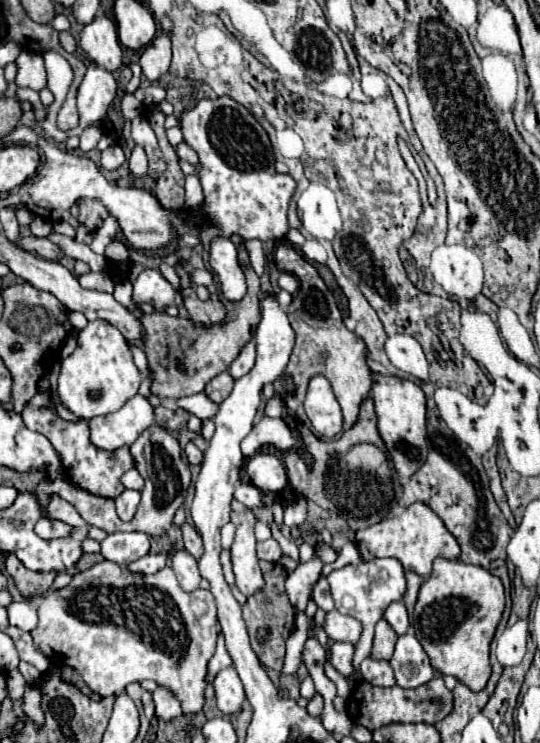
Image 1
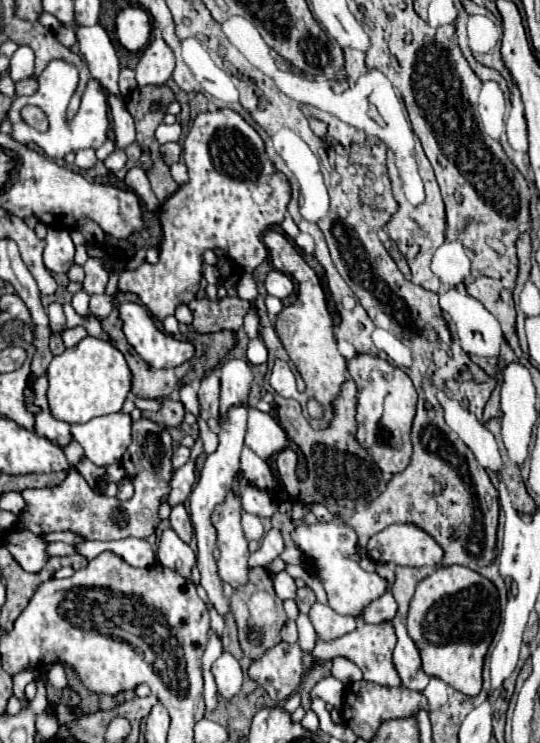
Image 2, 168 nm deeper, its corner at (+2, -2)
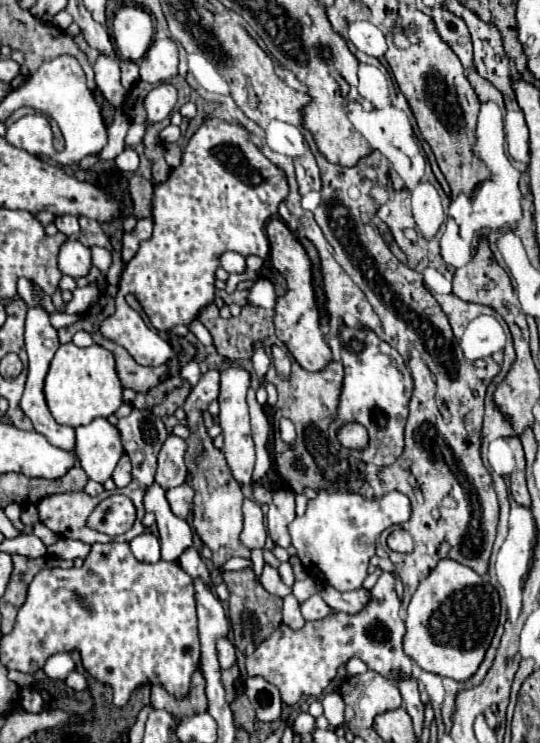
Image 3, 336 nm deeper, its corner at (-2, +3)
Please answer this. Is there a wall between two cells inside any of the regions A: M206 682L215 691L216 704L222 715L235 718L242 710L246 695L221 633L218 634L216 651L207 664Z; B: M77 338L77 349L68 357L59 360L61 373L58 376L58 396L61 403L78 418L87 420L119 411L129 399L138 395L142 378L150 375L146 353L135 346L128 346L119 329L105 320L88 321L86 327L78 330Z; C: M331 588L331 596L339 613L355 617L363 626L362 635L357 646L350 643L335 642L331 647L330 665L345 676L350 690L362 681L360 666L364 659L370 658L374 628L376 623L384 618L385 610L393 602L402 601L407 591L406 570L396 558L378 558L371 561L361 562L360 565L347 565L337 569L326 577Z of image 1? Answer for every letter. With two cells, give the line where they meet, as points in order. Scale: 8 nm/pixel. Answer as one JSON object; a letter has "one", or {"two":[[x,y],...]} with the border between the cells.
{"A":{"two":[[232,666],[222,668],[214,676],[210,685]]},"B":{"two":[[130,346],[129,350],[134,365],[143,376]]},"C":{"two":[[356,646],[351,660],[353,669],[346,678]]}}

